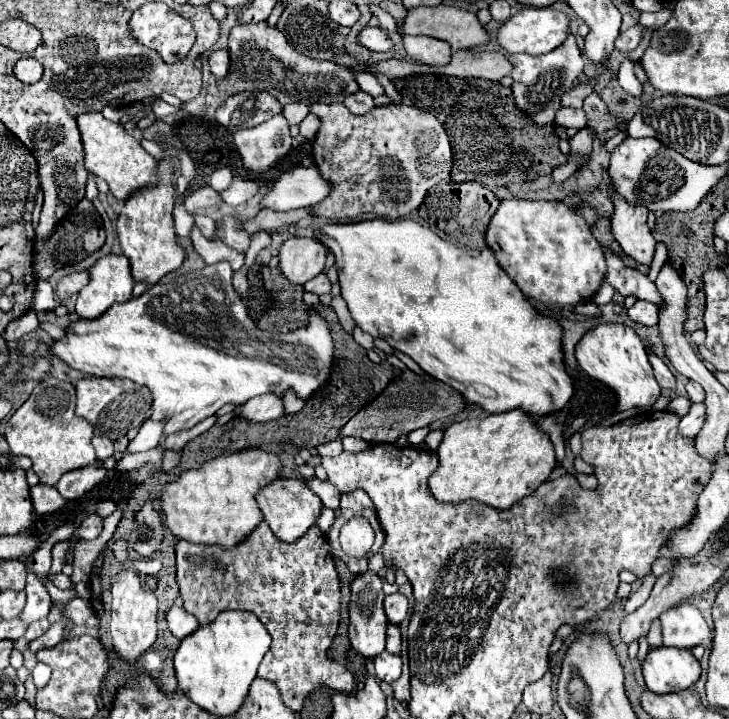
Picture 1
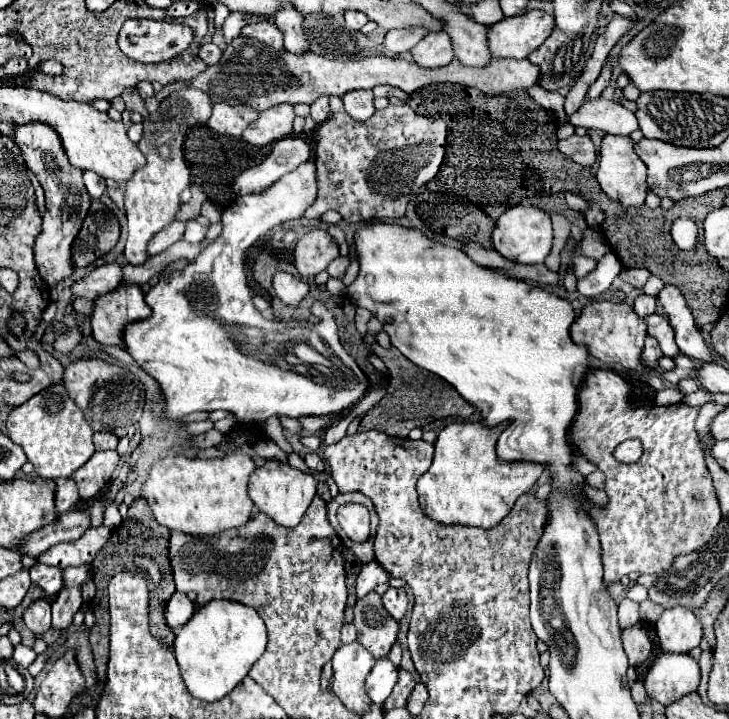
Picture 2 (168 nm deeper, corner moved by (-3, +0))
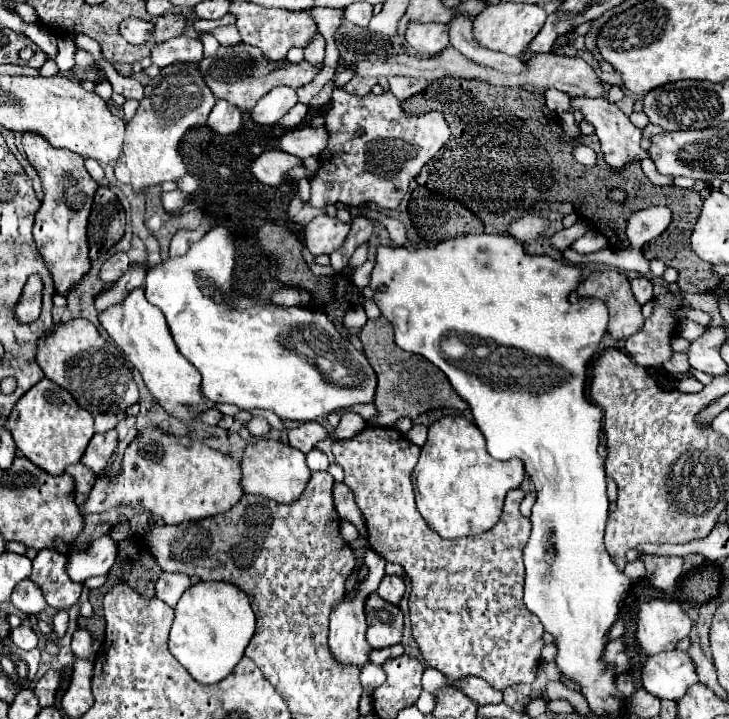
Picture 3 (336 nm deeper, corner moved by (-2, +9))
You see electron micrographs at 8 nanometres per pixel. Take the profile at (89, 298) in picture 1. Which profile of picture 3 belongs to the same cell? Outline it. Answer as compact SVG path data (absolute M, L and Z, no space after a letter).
M134 288L122 304L100 312L100 322L108 336L126 352L132 366L142 374L142 380L154 400L170 416L178 418L180 422L190 422L208 408L208 400L200 390L200 372L176 348L160 308L152 306L144 298L144 288Z

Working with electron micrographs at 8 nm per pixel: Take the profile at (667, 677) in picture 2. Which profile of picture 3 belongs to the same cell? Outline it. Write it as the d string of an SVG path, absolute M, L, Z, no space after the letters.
M680 650L654 654L642 668L642 686L660 700L680 700L696 682L694 664L690 656Z

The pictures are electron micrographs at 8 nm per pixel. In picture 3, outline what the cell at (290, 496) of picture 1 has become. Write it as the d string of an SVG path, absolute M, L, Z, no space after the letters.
M260 438L248 444L240 466L242 466L242 490L246 494L266 496L282 504L290 504L294 498L298 498L310 480L310 468L306 466L306 456L288 444L268 438Z

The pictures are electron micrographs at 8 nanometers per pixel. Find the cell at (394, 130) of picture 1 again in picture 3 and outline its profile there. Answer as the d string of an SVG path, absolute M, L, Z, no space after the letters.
M336 88L326 112L326 128L330 132L330 140L326 150L320 154L320 170L310 178L310 204L314 208L324 208L326 204L378 204L382 208L396 208L408 190L408 184L420 174L420 170L434 158L434 154L446 144L450 138L448 122L442 112L428 114L406 114L400 108L400 100L388 90L380 96L354 96Z

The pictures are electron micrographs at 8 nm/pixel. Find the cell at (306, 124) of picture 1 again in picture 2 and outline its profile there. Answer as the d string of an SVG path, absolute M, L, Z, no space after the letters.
M319 97L313 105L311 105L311 119L321 125L329 115L329 99L327 97Z

